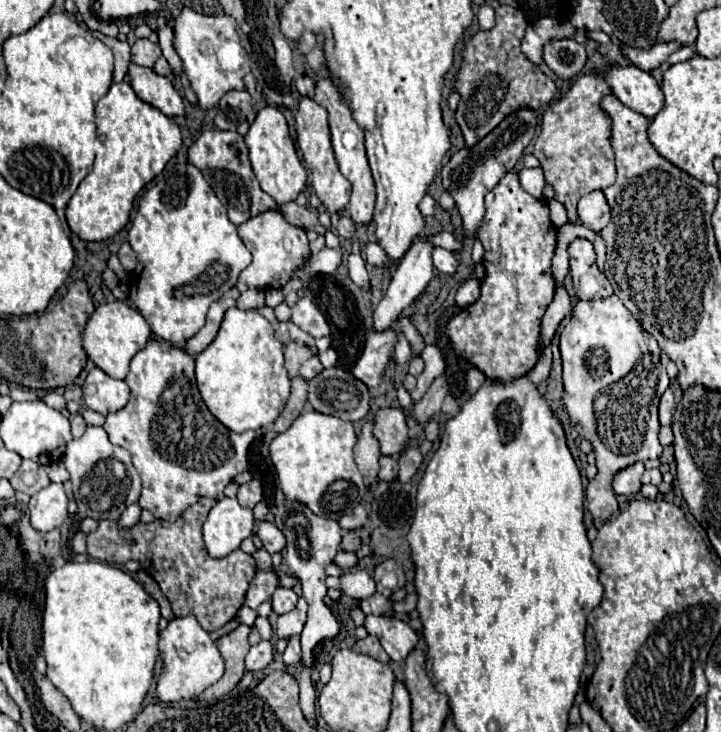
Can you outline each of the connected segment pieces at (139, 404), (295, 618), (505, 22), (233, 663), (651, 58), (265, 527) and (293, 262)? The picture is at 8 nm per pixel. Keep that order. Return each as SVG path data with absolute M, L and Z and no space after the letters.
M160 338L150 340L148 346L132 358L126 384L130 386L132 392L130 400L122 410L106 416L104 430L108 432L112 444L118 444L132 454L132 464L142 478L142 494L138 504L144 510L152 512L156 518L174 522L186 508L190 508L204 496L222 500L226 484L230 484L236 474L248 468L248 448L256 432L248 430L236 434L210 414L196 386L194 358L166 340Z
M300 596L300 598L298 598L298 604L296 604L296 608L294 608L292 612L278 616L276 634L278 634L280 638L300 634L302 628L304 628L304 622L306 622L306 610L308 610L308 604L306 604L304 596Z
M496 6L496 24L492 30L478 30L462 50L462 64L454 76L454 90L460 94L456 108L456 124L460 126L466 146L474 146L492 132L508 114L520 108L538 110L546 106L554 94L554 82L520 52L520 40L526 30L526 18L518 8Z
M240 624L236 630L222 636L220 640L216 640L216 646L218 646L222 658L224 658L224 664L226 664L226 672L216 684L212 684L196 700L220 698L220 696L228 694L240 682L240 678L244 676L244 658L246 658L248 650L250 650L248 634L250 634L250 626Z
M662 42L662 44L652 46L650 50L636 50L636 48L630 48L626 44L622 44L620 48L622 48L624 56L630 58L632 64L636 64L638 68L650 72L656 66L660 66L672 52L676 52L680 48L680 42Z
M260 522L258 524L258 532L256 532L264 544L264 550L268 550L270 554L274 552L282 552L286 548L286 538L284 534L272 524L272 522Z
M268 210L250 218L248 222L238 226L238 234L246 244L246 248L252 252L250 266L240 272L240 278L236 282L236 288L240 292L246 288L260 288L260 290L284 288L286 282L292 278L292 274L312 256L306 232L290 224L280 210Z

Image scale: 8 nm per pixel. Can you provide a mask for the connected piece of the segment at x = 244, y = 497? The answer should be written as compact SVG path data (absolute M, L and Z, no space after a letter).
M250 480L240 486L238 490L238 502L246 508L254 508L262 500L262 484L260 480Z

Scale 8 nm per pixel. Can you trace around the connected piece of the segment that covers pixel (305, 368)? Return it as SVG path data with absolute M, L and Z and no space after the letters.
M312 356L312 358L308 358L304 364L302 364L302 368L300 368L300 376L304 378L304 380L312 380L316 374L320 374L324 368L322 368L322 364L320 364L320 360L318 360L318 356Z

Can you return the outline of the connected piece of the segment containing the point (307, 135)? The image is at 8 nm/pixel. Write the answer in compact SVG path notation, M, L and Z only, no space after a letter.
M310 98L300 100L300 108L296 112L296 134L298 134L298 148L302 150L303 164L306 164L306 170L312 174L312 188L316 196L320 198L322 206L326 206L328 212L338 212L348 206L350 200L350 182L342 176L338 170L334 150L330 144L330 128L328 128L328 112L316 104Z

